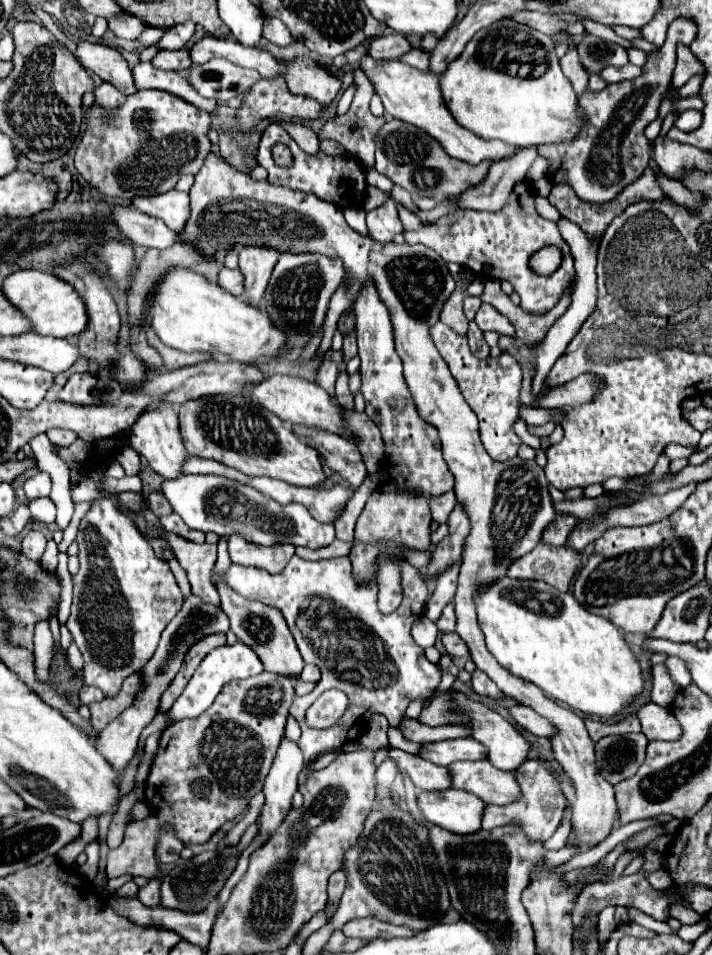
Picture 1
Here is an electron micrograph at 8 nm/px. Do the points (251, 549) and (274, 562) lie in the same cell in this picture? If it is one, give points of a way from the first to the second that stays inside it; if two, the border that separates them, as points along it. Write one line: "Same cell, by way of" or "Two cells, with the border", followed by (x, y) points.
Same cell, by way of (262, 557)

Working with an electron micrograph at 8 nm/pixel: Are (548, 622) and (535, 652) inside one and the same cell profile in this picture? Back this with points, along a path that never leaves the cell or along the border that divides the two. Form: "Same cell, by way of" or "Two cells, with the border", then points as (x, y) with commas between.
Same cell, by way of (543, 645)

